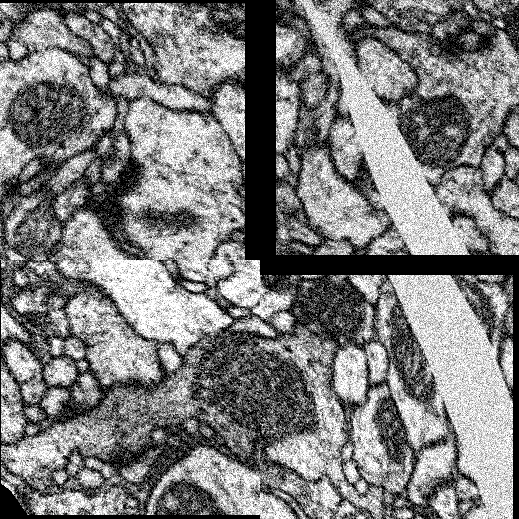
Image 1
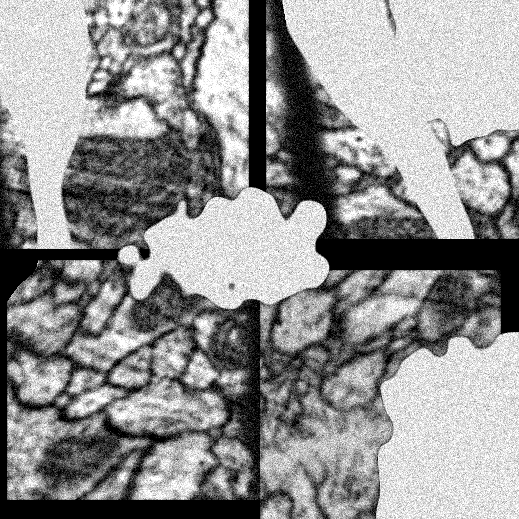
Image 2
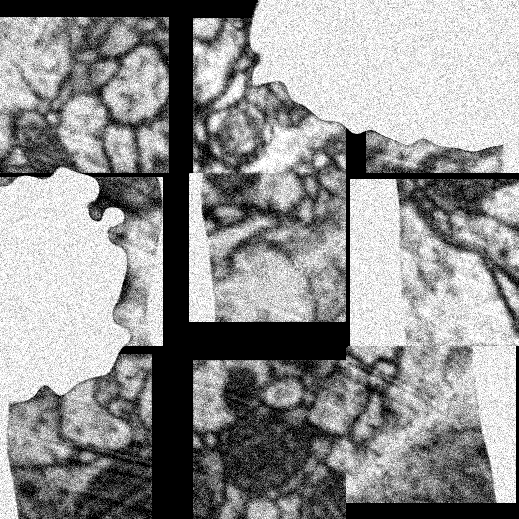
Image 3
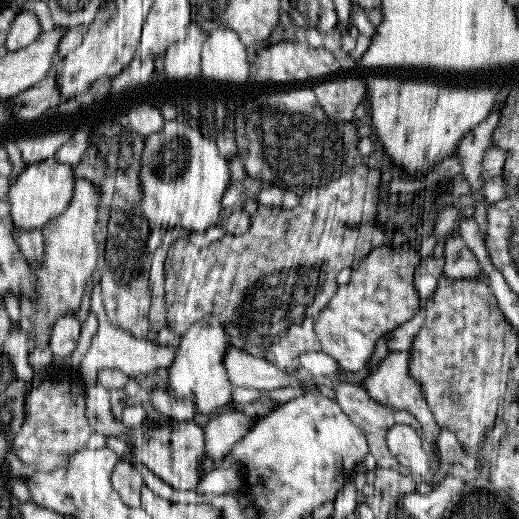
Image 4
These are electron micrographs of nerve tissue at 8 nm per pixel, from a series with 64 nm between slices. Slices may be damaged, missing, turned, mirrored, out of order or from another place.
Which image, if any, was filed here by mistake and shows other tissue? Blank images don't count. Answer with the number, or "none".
none

